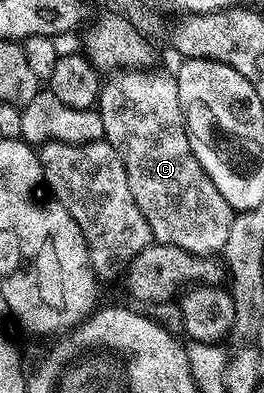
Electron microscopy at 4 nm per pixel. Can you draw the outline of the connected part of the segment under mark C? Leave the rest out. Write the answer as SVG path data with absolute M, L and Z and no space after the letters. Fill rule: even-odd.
M124 70L103 81L98 111L104 127L104 139L114 146L126 166L130 194L134 194L134 202L138 210L142 210L155 243L178 246L195 256L211 257L223 253L234 210L226 198L218 194L218 186L210 182L206 170L202 170L198 158L194 158L194 150L190 150L175 75L168 73L167 76L164 72L154 71Z

